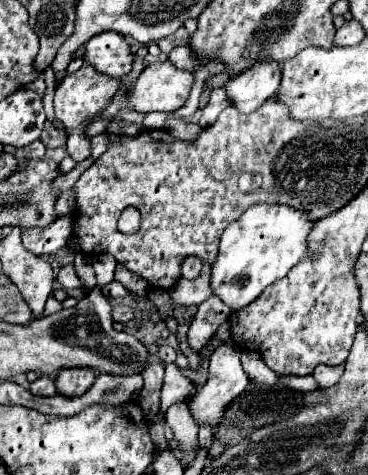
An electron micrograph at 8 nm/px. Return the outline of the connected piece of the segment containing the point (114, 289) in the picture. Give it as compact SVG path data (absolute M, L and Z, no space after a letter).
M111 281L109 285L105 285L103 289L101 289L101 293L105 295L105 297L125 297L129 291L121 285L121 283L117 283L117 281Z

